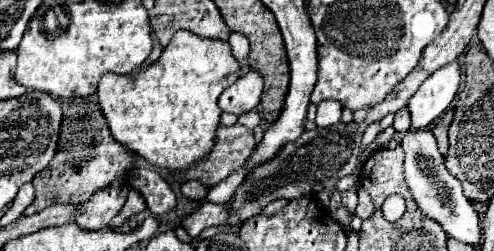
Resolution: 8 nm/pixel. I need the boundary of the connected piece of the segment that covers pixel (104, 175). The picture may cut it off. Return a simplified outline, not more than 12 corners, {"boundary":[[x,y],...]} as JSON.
{"boundary":[[65,102],[59,148],[25,214],[125,180],[135,154],[95,102]]}

